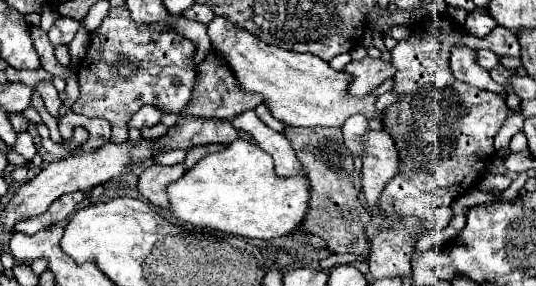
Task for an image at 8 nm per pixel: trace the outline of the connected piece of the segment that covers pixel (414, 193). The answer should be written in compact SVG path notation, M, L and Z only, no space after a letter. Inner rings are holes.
M447 20L445 28L441 28L441 34L433 28L415 28L409 40L399 42L391 50L391 64L397 68L393 76L393 92L399 96L399 100L397 104L385 108L387 118L383 118L383 126L385 130L389 130L391 138L395 138L395 146L399 150L399 174L391 182L387 182L379 200L379 210L389 216L391 222L395 222L397 216L419 216L425 226L423 230L443 230L453 216L453 200L473 190L485 176L487 164L493 156L493 136L499 132L507 116L507 106L501 96L487 96L487 90L461 84L453 78L449 68L449 52L453 44L465 44L475 50L487 48L499 56L519 56L519 42L517 36L511 34L511 30L503 30L503 26L497 26L491 34L477 38L467 34L459 24L447 24ZM395 106L401 108L399 112L409 116L393 116L391 112L395 112Z

